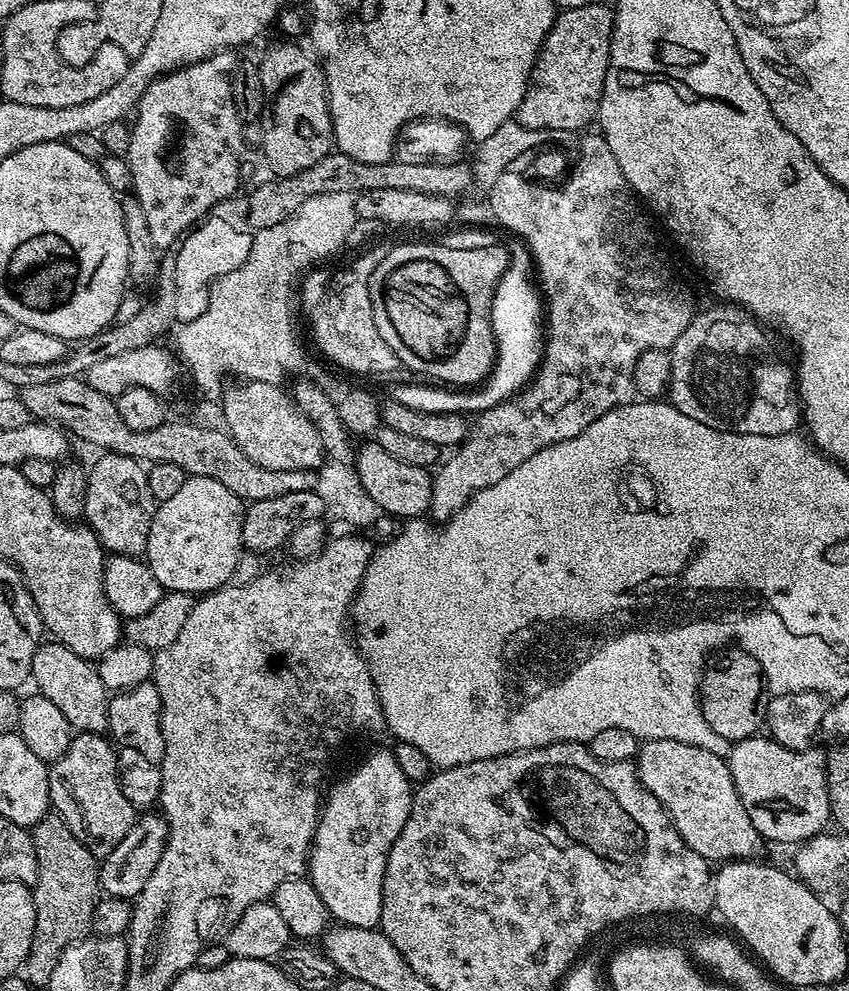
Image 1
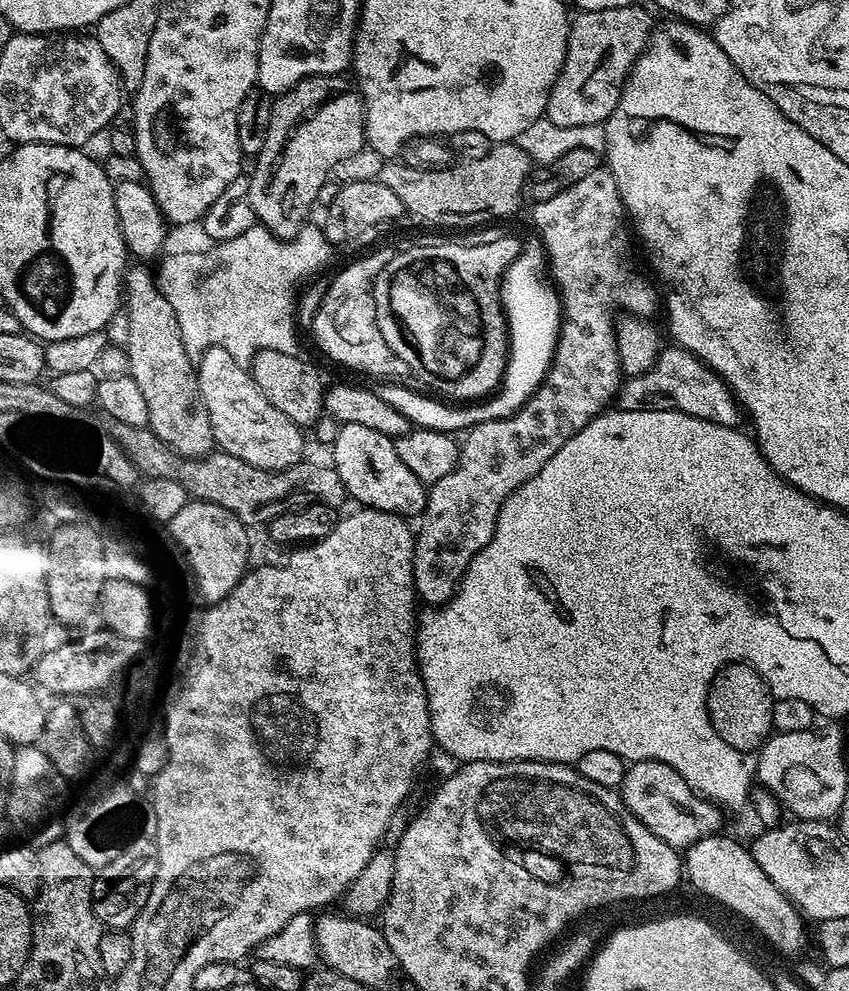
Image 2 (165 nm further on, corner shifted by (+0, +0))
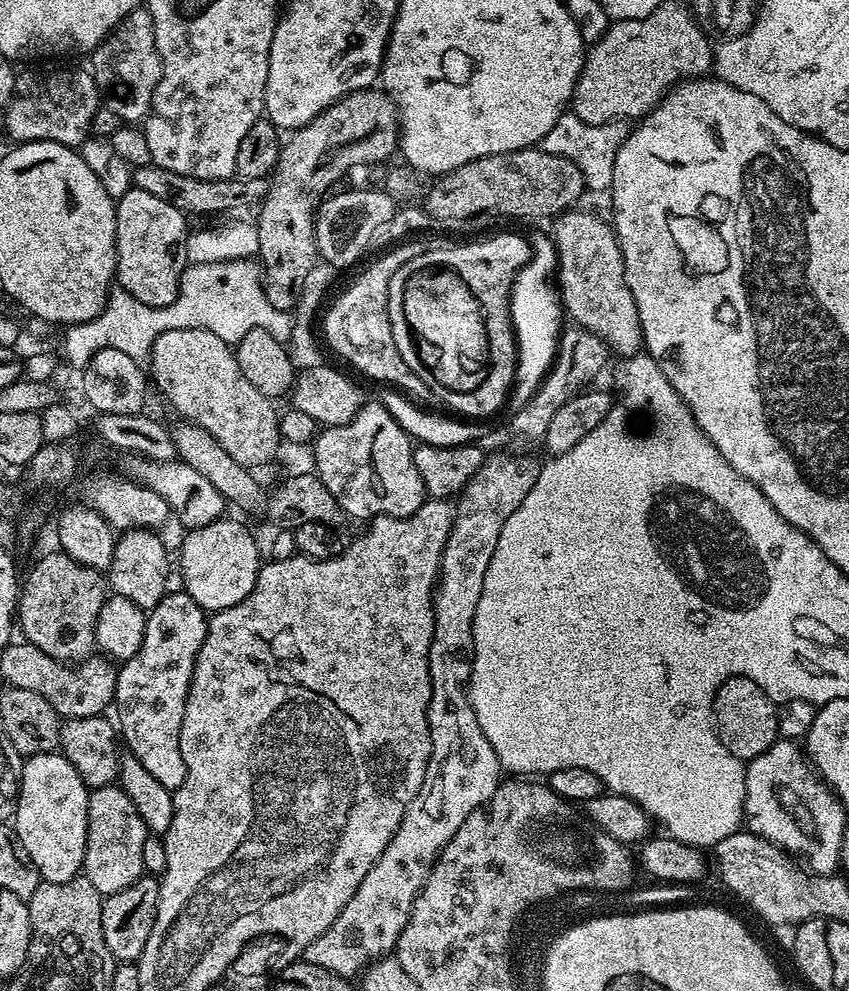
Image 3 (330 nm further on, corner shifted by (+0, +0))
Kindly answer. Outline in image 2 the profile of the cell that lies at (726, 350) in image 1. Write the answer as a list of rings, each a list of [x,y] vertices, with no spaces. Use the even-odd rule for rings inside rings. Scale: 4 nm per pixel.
[[[679,346],[671,347],[665,347],[661,351],[656,365],[646,374],[633,376],[621,383],[614,401],[615,407],[622,412],[634,410],[681,412],[694,418],[702,418],[706,422],[736,428],[740,416],[742,420],[742,409],[732,389],[693,352],[687,352],[685,348]]]

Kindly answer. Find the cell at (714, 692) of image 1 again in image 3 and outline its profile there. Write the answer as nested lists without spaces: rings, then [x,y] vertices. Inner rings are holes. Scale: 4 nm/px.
[[[731,676],[718,686],[712,699],[712,719],[716,721],[716,733],[722,746],[742,762],[758,758],[758,754],[765,752],[780,736],[777,701],[765,694],[758,681],[745,676]]]

